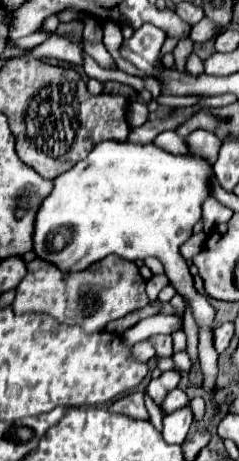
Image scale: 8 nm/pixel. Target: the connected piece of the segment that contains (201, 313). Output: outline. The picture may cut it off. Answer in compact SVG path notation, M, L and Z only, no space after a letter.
M102 141L94 151L76 163L70 171L58 175L54 181L52 193L46 197L38 211L36 227L34 227L34 251L42 259L50 259L62 271L82 271L90 263L104 259L106 255L118 255L128 261L146 259L150 255L158 257L164 263L164 271L174 285L174 289L190 303L192 315L198 325L198 359L202 371L202 389L212 397L212 413L214 417L220 413L220 405L216 403L216 375L218 375L218 351L214 347L214 307L208 297L202 295L194 287L194 277L188 271L188 263L182 259L180 245L192 237L192 227L202 219L202 203L210 197L214 179L212 163L200 155L184 153L174 155L152 143L136 145L136 143L120 143L120 141Z

